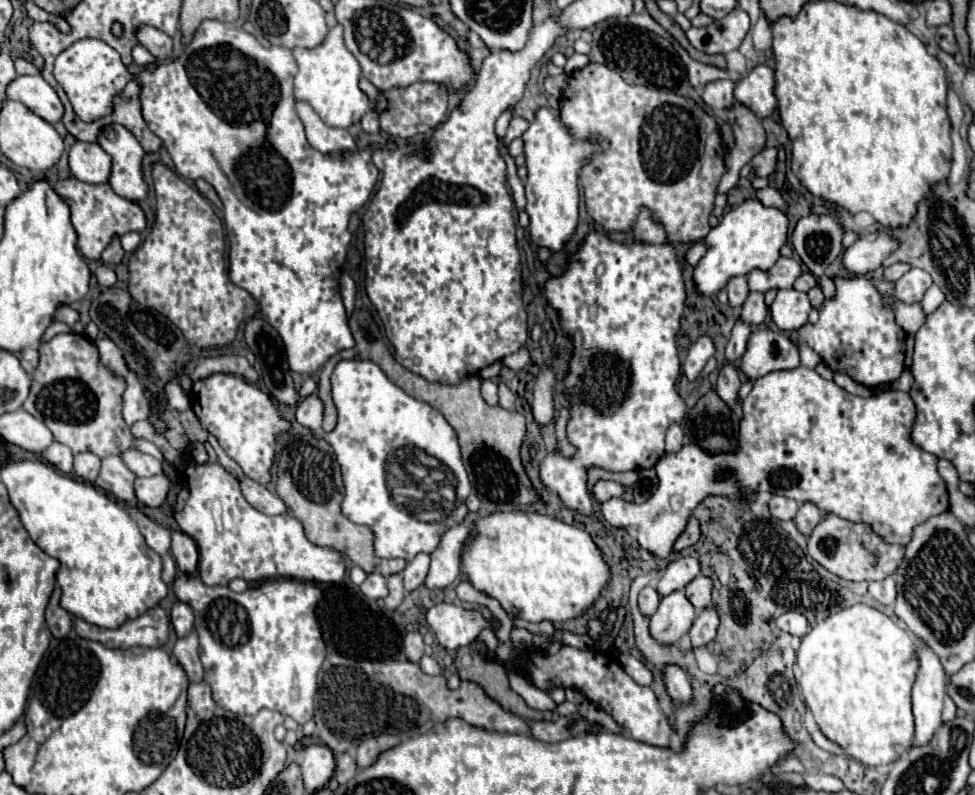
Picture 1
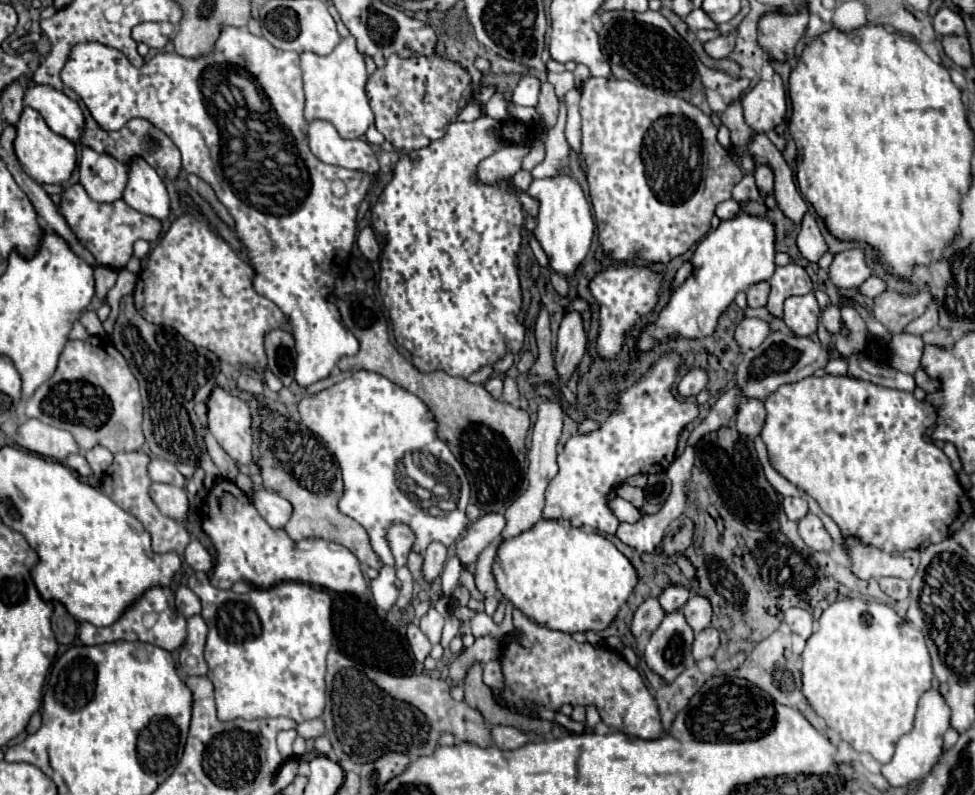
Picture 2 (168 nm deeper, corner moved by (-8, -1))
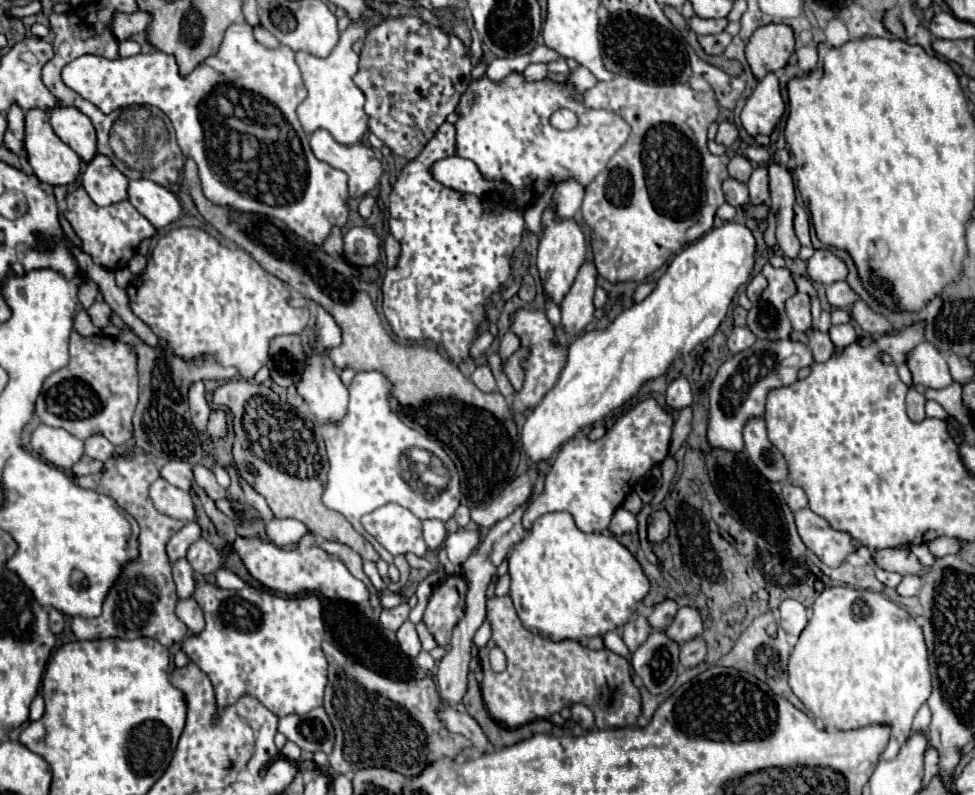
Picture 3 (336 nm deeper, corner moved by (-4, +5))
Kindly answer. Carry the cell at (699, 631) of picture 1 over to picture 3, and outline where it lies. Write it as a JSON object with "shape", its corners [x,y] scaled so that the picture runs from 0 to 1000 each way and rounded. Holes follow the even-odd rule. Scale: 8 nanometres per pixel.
{"shape":[[[714,800],[706,808],[699,810],[697,815],[697,833],[704,838],[704,840],[710,840],[714,835],[718,835],[724,825],[724,808],[720,800]]]}

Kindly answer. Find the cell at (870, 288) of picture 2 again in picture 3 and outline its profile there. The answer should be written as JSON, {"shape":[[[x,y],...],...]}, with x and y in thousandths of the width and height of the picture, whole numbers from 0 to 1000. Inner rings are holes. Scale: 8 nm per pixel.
{"shape":[[[855,355],[855,357],[851,357],[849,362],[847,362],[847,375],[849,375],[849,380],[853,382],[853,385],[857,385],[857,387],[870,387],[870,385],[874,385],[882,372],[870,360],[870,355]]]}

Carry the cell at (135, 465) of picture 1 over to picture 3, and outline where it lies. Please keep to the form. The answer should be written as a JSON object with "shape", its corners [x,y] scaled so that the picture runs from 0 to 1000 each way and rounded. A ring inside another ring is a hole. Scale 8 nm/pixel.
{"shape":[[[176,579],[172,584],[168,584],[164,589],[164,599],[174,606],[176,611],[181,614],[187,614],[187,616],[195,616],[197,609],[199,609],[199,599],[197,599],[197,586],[193,581],[187,581],[187,579]]]}

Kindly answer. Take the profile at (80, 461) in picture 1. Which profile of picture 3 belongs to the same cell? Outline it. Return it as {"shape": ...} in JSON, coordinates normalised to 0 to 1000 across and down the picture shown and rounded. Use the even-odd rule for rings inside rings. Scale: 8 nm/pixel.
{"shape":[[[98,546],[98,548],[92,548],[90,553],[86,553],[86,571],[96,579],[109,581],[113,574],[119,571],[119,561],[113,558],[107,548]]]}

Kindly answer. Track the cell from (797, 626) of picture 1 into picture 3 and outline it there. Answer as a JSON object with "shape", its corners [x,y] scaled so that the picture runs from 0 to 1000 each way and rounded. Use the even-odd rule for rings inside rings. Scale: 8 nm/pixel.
{"shape":[[[804,755],[800,760],[800,787],[808,795],[818,800],[827,787],[827,765],[818,755]]]}

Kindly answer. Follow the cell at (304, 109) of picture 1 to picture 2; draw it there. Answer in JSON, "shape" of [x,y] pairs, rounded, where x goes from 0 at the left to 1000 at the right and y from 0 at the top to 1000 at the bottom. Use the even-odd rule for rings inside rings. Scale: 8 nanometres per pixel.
{"shape":[[[322,151],[316,156],[316,176],[320,194],[328,199],[332,206],[369,214],[382,221],[386,221],[390,214],[388,199],[377,179],[353,176],[345,166],[345,161],[332,151]]]}

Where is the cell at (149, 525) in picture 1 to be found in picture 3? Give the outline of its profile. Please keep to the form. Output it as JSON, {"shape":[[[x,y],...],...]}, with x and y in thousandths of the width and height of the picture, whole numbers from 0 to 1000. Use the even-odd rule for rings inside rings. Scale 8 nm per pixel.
{"shape":[[[137,569],[135,574],[131,571],[119,571],[113,579],[109,579],[107,589],[98,599],[84,599],[76,601],[78,609],[84,614],[94,614],[103,621],[115,624],[123,639],[127,639],[131,647],[139,652],[144,659],[144,702],[137,704],[135,709],[129,709],[125,717],[125,725],[119,730],[119,735],[113,740],[109,755],[107,755],[107,767],[101,777],[94,780],[82,780],[82,775],[74,777],[74,795],[80,805],[101,805],[101,803],[129,803],[137,805],[144,800],[158,803],[166,813],[174,815],[176,810],[185,808],[193,790],[189,782],[183,780],[178,765],[183,757],[181,740],[176,735],[176,719],[174,719],[174,707],[170,699],[170,682],[172,677],[189,664],[187,654],[174,652],[164,647],[154,624],[152,624],[152,611],[162,604],[162,589],[156,581],[156,576],[148,569]]]}

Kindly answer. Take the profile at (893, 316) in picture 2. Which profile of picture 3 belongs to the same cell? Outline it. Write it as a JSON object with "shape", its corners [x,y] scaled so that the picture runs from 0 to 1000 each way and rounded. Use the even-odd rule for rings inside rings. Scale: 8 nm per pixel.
{"shape":[[[880,377],[874,387],[874,400],[884,410],[886,418],[890,420],[911,420],[915,418],[915,408],[911,405],[909,397],[896,392],[892,385],[888,385],[888,380]]]}

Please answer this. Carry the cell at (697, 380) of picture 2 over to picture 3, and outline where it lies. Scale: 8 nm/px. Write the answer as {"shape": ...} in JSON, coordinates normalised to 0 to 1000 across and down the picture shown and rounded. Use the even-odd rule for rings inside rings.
{"shape":[[[693,475],[685,491],[683,491],[683,508],[693,513],[693,516],[699,516],[702,511],[708,511],[710,508],[710,488],[708,488],[708,481],[704,475]]]}

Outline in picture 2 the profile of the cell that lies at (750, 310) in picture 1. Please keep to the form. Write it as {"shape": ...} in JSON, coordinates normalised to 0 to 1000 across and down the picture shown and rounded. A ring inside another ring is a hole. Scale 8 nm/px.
{"shape":[[[763,400],[753,418],[753,428],[761,440],[767,438],[775,438],[779,435],[779,430],[784,430],[784,425],[790,420],[790,413],[786,405],[777,403],[777,400]]]}

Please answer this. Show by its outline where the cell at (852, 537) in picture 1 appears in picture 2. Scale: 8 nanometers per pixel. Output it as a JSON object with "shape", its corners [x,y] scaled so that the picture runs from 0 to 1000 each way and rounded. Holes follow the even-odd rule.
{"shape":[[[868,677],[872,689],[874,719],[884,727],[905,727],[919,725],[925,730],[935,730],[939,722],[939,712],[944,709],[944,694],[933,692],[927,697],[911,697],[894,687],[886,687],[878,677]]]}

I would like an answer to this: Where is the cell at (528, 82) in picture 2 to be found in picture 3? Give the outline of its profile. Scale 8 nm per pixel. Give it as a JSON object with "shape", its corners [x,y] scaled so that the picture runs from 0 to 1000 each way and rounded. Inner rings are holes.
{"shape":[[[542,81],[539,88],[535,91],[537,101],[539,103],[552,103],[552,101],[558,101],[562,96],[562,88],[560,88],[560,81]]]}

